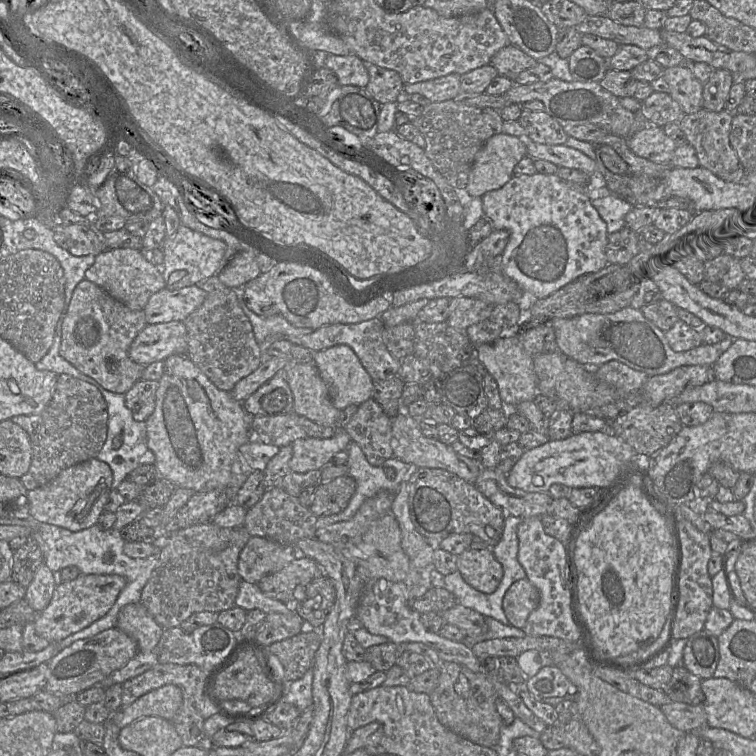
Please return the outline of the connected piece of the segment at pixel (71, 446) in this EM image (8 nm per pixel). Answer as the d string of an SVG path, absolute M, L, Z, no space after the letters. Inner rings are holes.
M67 374L58 375L51 399L41 413L11 420L27 432L32 447L29 470L19 478L27 491L46 485L70 466L96 458L107 438L104 397L95 386Z

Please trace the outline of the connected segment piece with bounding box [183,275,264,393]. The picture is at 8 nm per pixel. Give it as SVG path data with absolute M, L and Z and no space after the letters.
M213 275L196 284L206 292L202 305L184 321L187 331L186 356L220 390L230 393L242 378L258 368L264 360L250 320L239 306L235 290Z

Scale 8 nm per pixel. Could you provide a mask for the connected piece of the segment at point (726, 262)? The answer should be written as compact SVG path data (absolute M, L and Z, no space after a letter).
M723 251L716 256L705 259L704 280L732 290L737 288L745 278L745 273L741 267L741 259Z

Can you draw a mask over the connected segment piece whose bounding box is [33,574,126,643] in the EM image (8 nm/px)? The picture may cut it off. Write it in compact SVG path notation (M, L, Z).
M80 574L74 580L61 582L56 586L48 606L35 615L33 622L36 634L52 643L81 631L106 615L125 585L126 579L115 574Z

